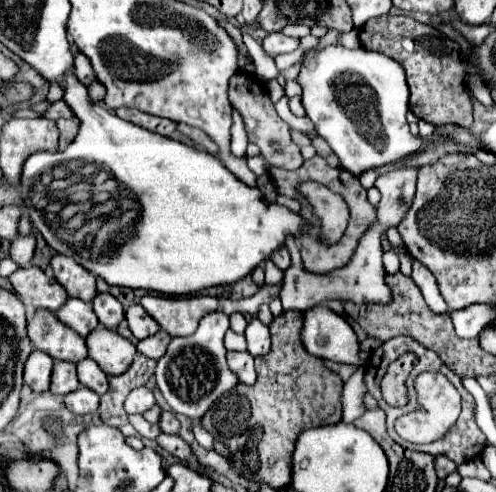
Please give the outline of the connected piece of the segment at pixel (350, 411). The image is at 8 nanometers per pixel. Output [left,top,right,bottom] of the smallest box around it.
[340,370,366,424]

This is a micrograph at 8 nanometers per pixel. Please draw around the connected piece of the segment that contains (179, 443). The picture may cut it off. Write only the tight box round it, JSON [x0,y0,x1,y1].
[156,432,204,474]

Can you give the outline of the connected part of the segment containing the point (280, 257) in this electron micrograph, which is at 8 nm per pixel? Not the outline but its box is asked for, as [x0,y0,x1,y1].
[272,246,290,270]

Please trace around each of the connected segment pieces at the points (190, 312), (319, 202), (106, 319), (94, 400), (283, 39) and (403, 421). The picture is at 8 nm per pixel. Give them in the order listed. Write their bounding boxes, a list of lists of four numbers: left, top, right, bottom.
[[144,296,218,336],[298,182,350,246],[92,294,124,330],[64,386,100,414],[262,32,300,56],[395,372,460,444]]

